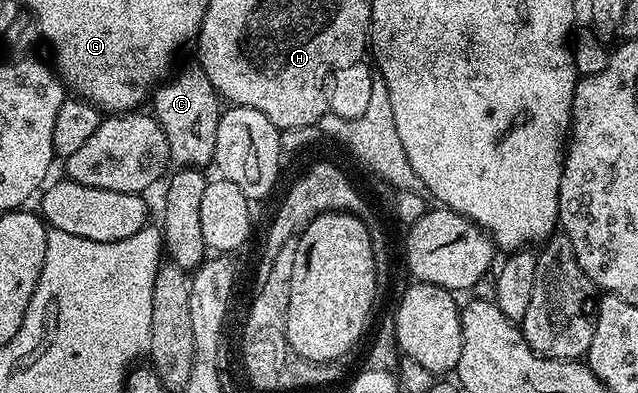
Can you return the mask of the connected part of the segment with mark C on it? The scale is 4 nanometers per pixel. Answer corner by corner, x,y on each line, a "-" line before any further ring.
193,66
174,76
165,79
151,93
151,111
166,134
171,163
180,168
207,169
207,164
209,167
214,161
214,142
220,140
218,122
222,111
221,97
210,78
206,78
204,69
199,66

